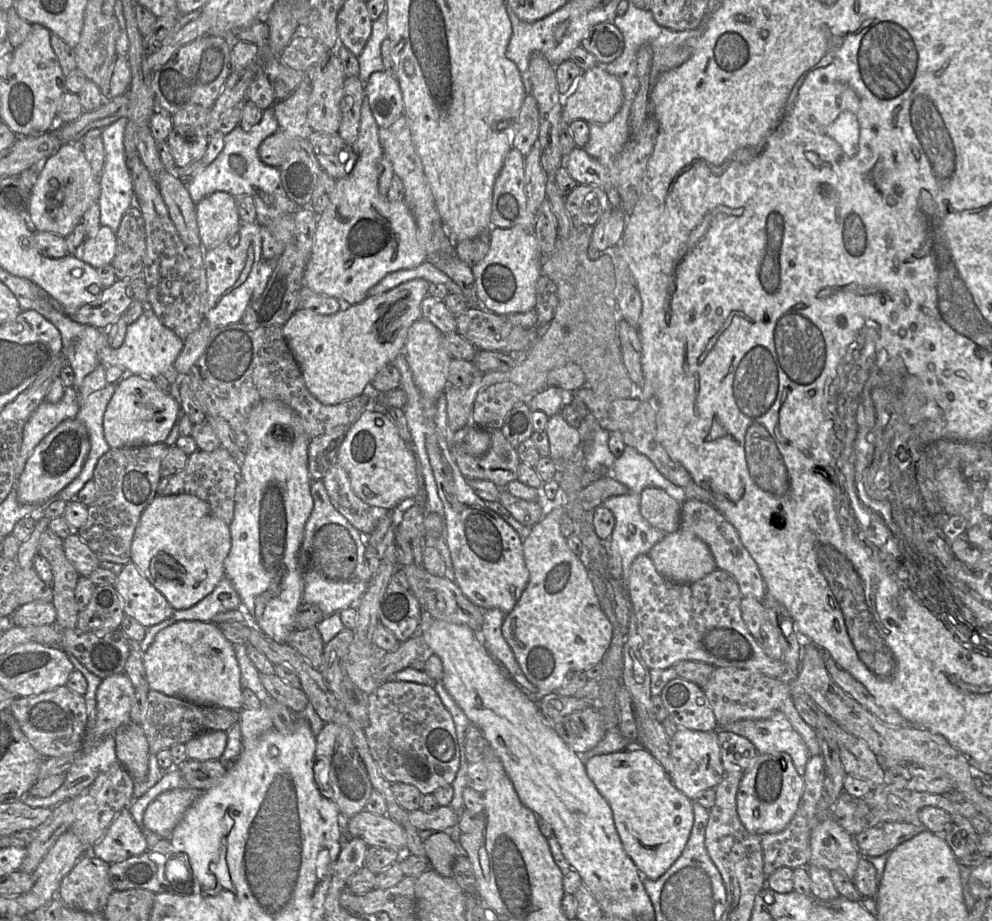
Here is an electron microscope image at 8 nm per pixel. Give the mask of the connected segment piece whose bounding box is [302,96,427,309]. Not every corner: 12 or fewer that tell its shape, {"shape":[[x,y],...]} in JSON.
{"shape":[[364,96],[357,159],[318,216],[302,286],[364,301],[427,258]]}

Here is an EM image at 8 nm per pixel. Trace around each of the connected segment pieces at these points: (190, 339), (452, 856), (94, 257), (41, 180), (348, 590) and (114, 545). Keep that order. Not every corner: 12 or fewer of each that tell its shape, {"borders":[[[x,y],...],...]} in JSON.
{"borders":[[[203,321],[183,341],[174,362],[178,374],[188,375],[203,354],[213,330]],[[437,832],[423,841],[430,867],[453,876],[457,847]],[[101,226],[78,254],[93,268],[111,264],[115,233]],[[80,144],[38,169],[27,221],[66,237],[101,187]],[[322,479],[298,554],[301,605],[324,616],[356,607],[364,535]],[[162,443],[110,449],[77,532],[99,562],[130,562],[157,496]]]}

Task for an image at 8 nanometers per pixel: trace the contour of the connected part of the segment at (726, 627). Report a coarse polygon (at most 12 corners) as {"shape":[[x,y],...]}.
{"shape":[[648,555],[628,597],[650,670],[682,660],[785,678],[741,616],[736,579],[662,577]]}

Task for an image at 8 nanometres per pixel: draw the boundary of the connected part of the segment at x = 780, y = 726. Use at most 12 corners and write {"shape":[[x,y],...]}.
{"shape":[[781,711],[725,730],[758,754],[787,753],[805,774],[809,749]]}

